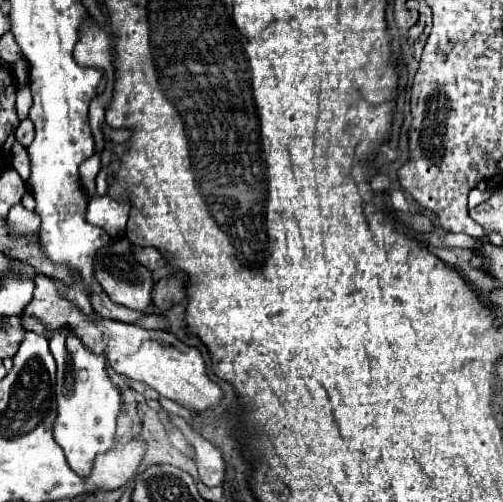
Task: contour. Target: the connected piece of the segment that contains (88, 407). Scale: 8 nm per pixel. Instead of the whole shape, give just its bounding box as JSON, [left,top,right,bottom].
[50,329,122,477]

